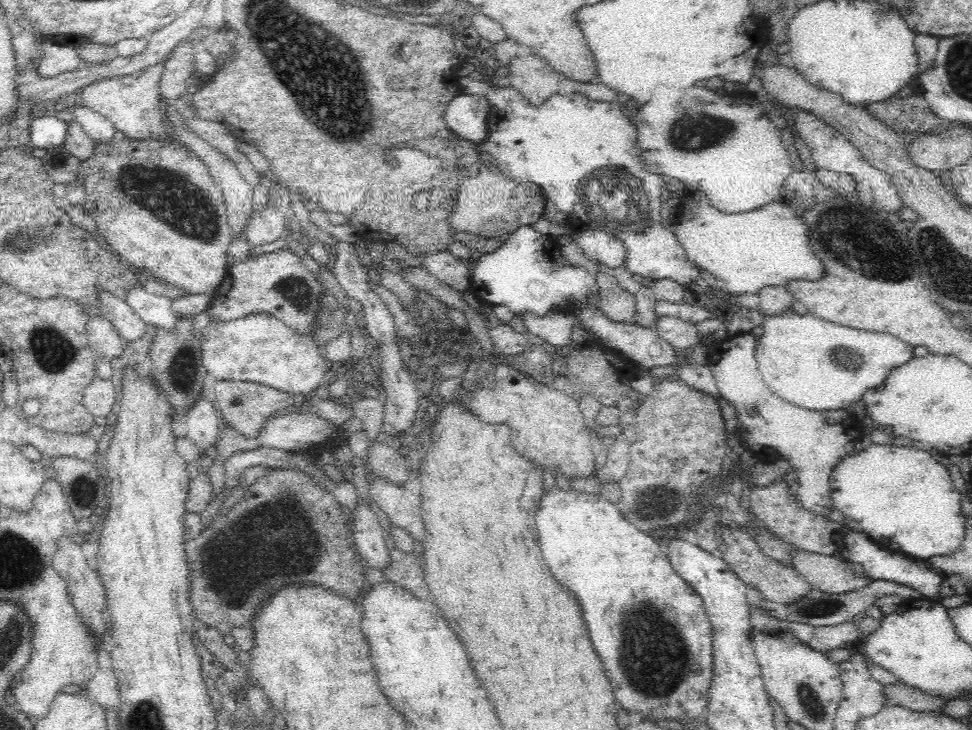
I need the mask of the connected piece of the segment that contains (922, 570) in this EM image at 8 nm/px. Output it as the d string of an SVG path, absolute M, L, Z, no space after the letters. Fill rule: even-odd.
M858 532L843 534L838 553L843 560L861 564L864 567L864 573L873 580L888 580L916 590L925 604L932 604L940 598L940 584L942 584L943 576L932 569L925 560L878 548L871 538L868 538L866 534L858 534Z

